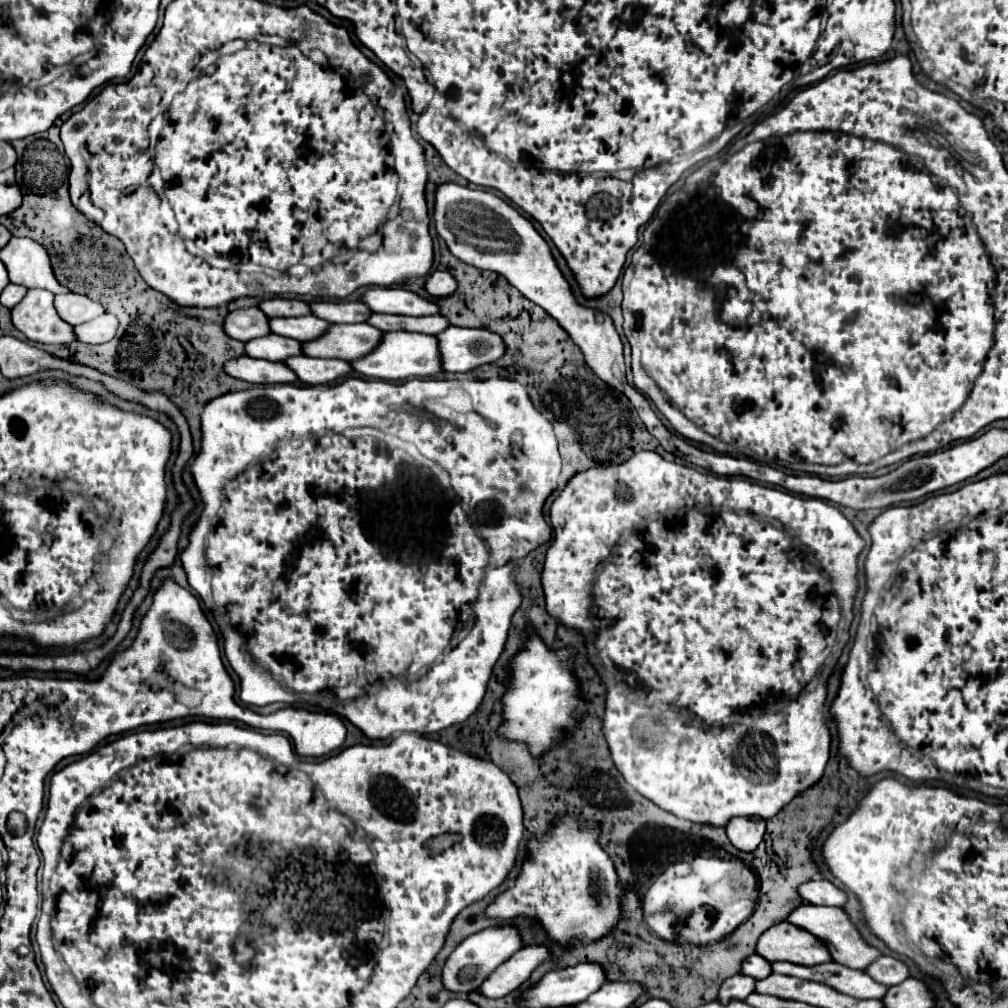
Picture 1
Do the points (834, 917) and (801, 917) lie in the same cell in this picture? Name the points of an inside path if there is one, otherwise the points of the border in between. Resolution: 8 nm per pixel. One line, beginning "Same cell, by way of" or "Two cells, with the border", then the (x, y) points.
Same cell, by way of (817, 919)

